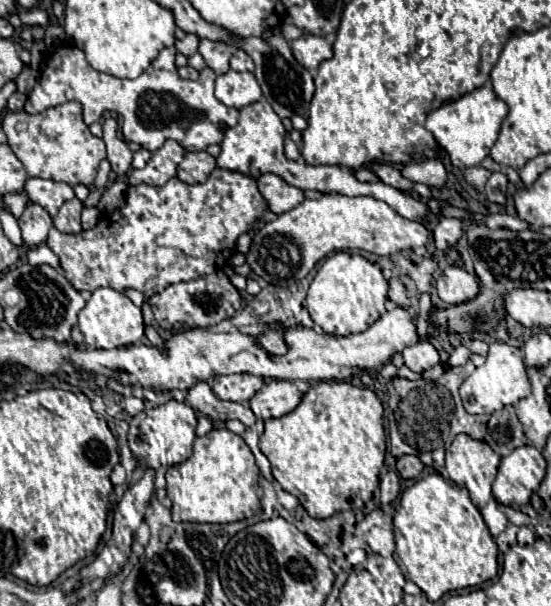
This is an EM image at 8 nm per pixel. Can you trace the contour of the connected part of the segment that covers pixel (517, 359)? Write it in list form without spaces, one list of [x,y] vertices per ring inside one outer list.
[[[491,343],[487,361],[481,367],[477,367],[461,385],[461,399],[469,413],[493,413],[529,395],[531,385],[523,363],[523,353],[519,347],[511,347],[507,343]]]

